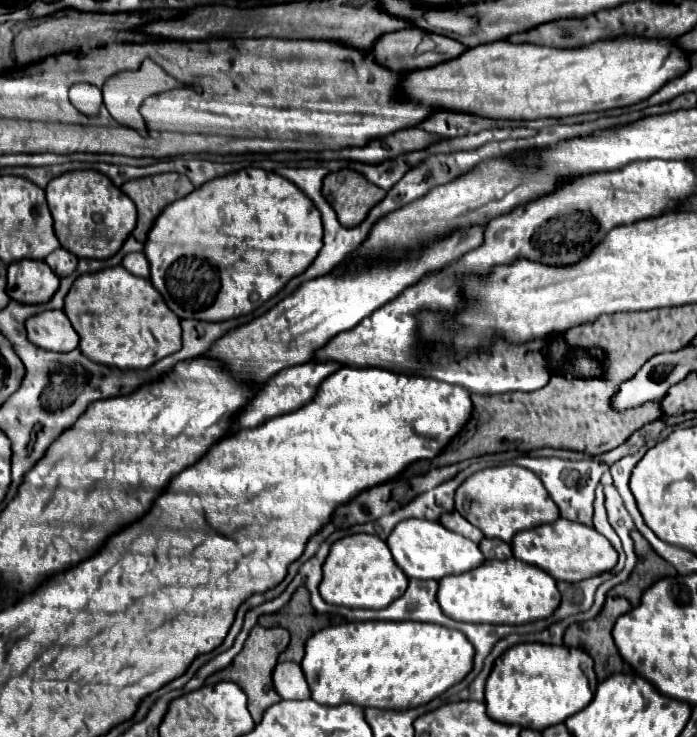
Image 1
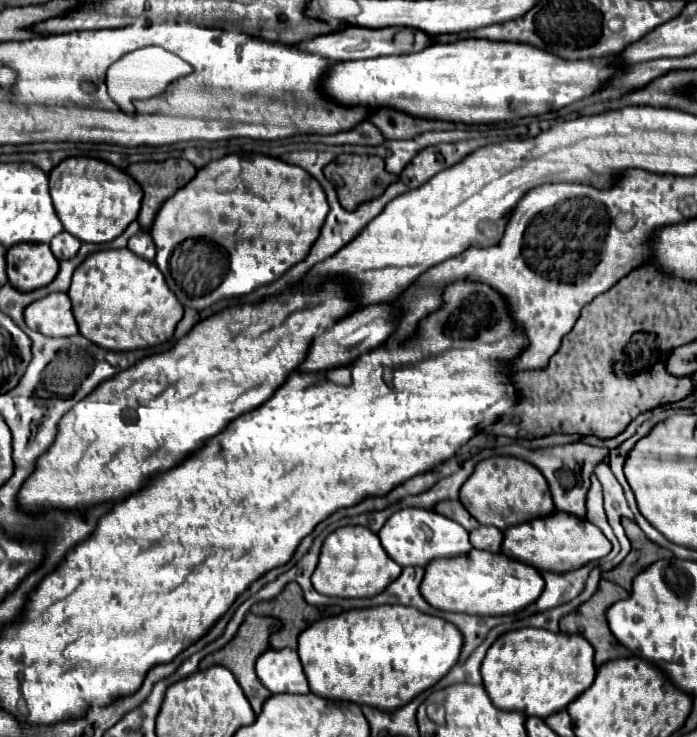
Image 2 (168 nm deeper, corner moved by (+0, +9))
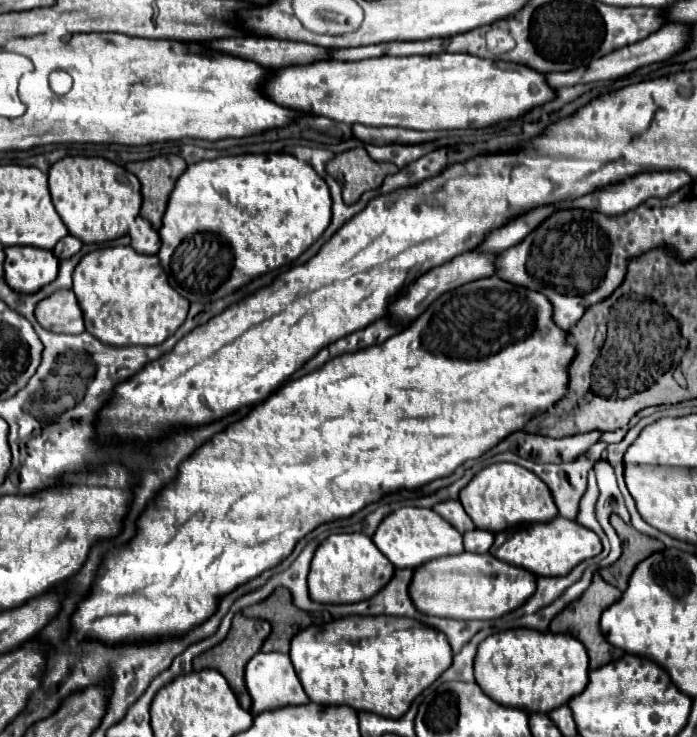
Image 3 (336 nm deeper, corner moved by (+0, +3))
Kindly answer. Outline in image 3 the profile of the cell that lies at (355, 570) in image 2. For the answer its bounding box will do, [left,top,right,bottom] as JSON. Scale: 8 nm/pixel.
[308,533,396,603]

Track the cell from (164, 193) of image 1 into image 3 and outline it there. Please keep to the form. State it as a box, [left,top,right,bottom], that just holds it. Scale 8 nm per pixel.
[126,155,186,231]

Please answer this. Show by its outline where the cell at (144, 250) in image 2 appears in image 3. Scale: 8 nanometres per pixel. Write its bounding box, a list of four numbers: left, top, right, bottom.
[130,217,160,255]

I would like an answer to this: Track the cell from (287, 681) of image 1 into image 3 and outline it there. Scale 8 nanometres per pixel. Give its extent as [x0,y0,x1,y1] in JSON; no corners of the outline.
[246,653,308,713]

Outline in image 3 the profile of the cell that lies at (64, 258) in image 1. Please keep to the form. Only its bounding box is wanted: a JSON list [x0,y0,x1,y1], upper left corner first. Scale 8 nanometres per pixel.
[52,235,82,259]

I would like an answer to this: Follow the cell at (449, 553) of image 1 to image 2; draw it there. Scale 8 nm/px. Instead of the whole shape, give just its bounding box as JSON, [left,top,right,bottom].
[378,507,472,567]

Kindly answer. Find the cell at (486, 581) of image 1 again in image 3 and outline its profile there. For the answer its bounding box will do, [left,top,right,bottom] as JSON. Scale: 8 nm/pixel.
[410,551,536,621]

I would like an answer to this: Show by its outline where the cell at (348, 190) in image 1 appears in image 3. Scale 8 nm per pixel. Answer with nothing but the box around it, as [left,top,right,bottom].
[326,147,398,205]

